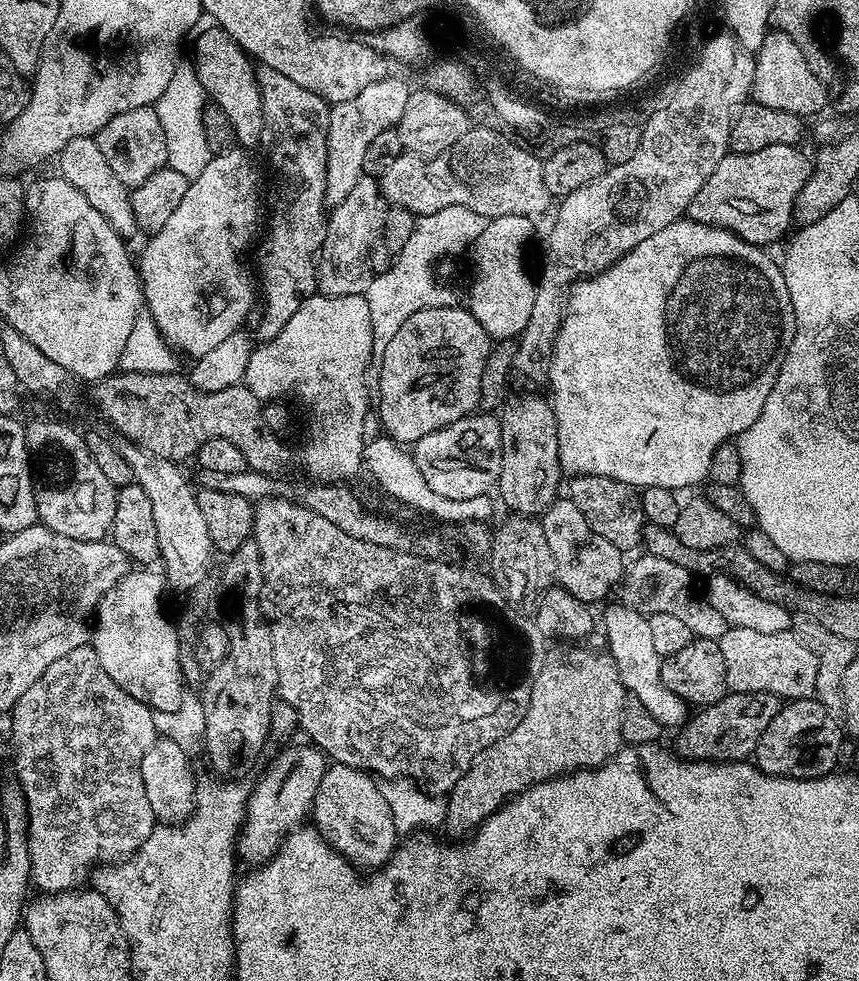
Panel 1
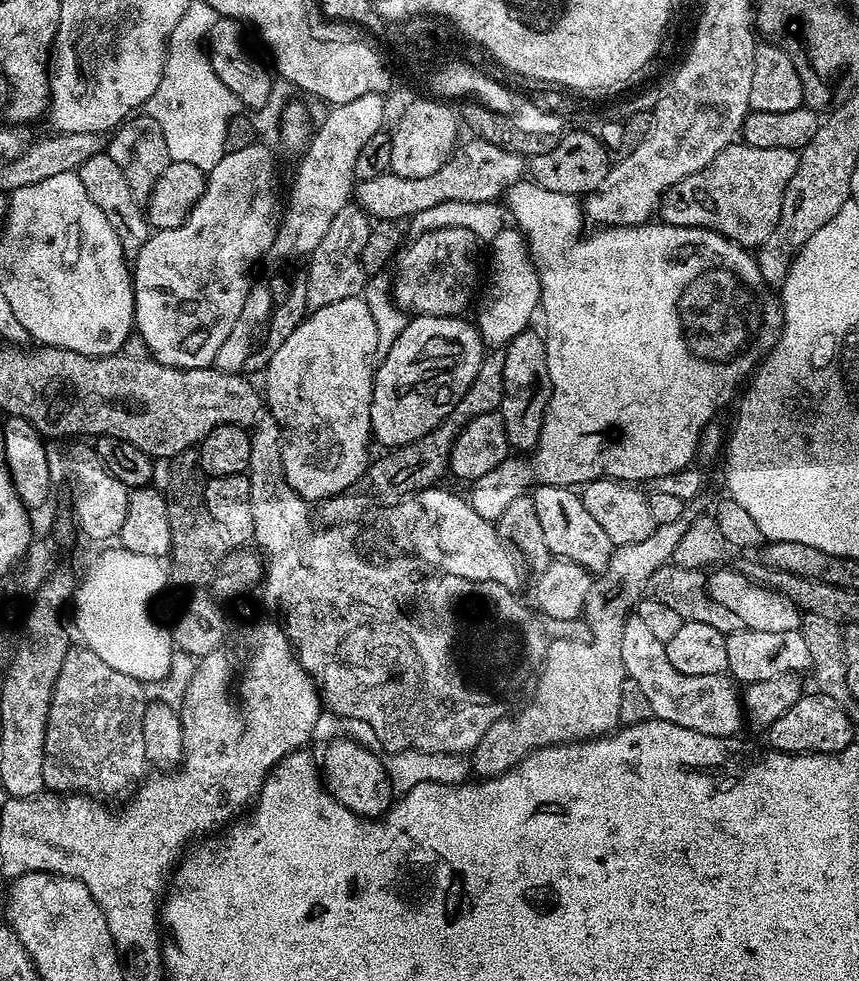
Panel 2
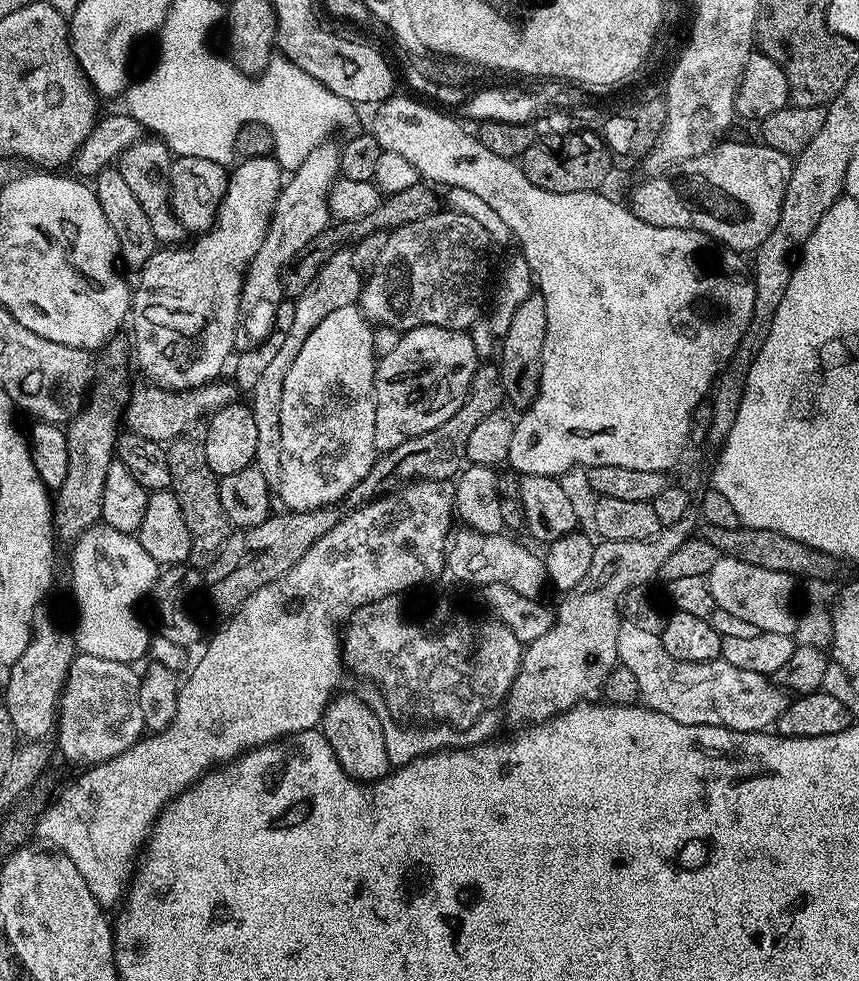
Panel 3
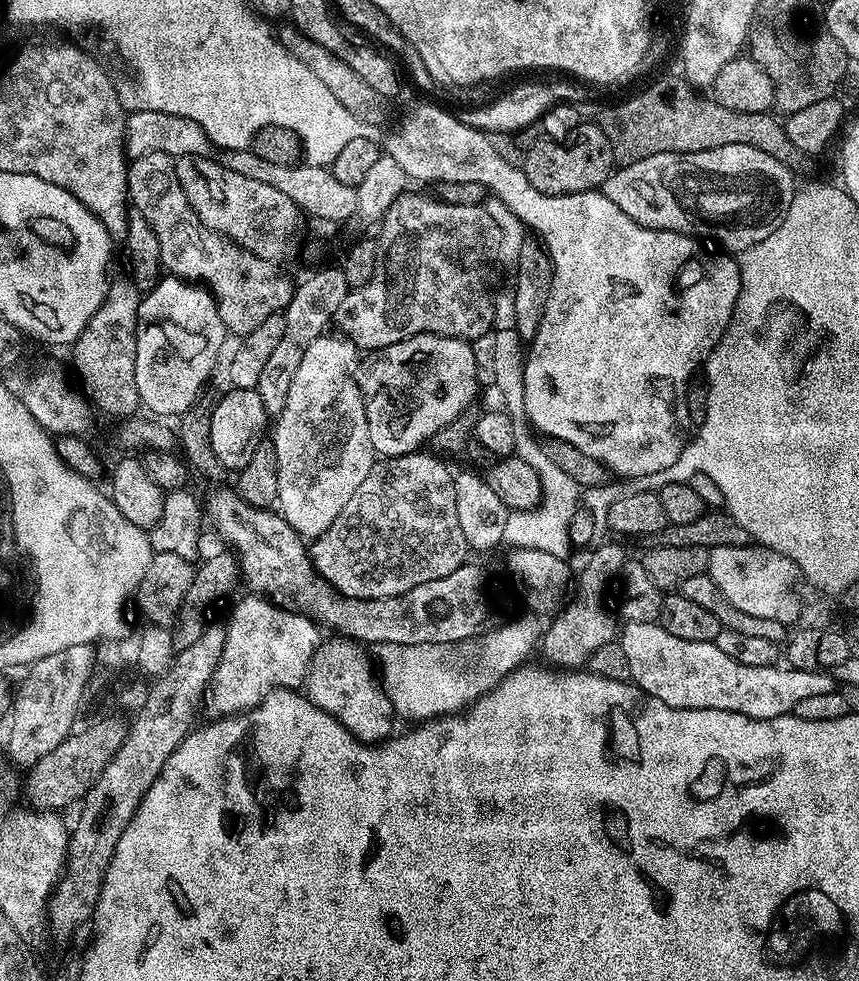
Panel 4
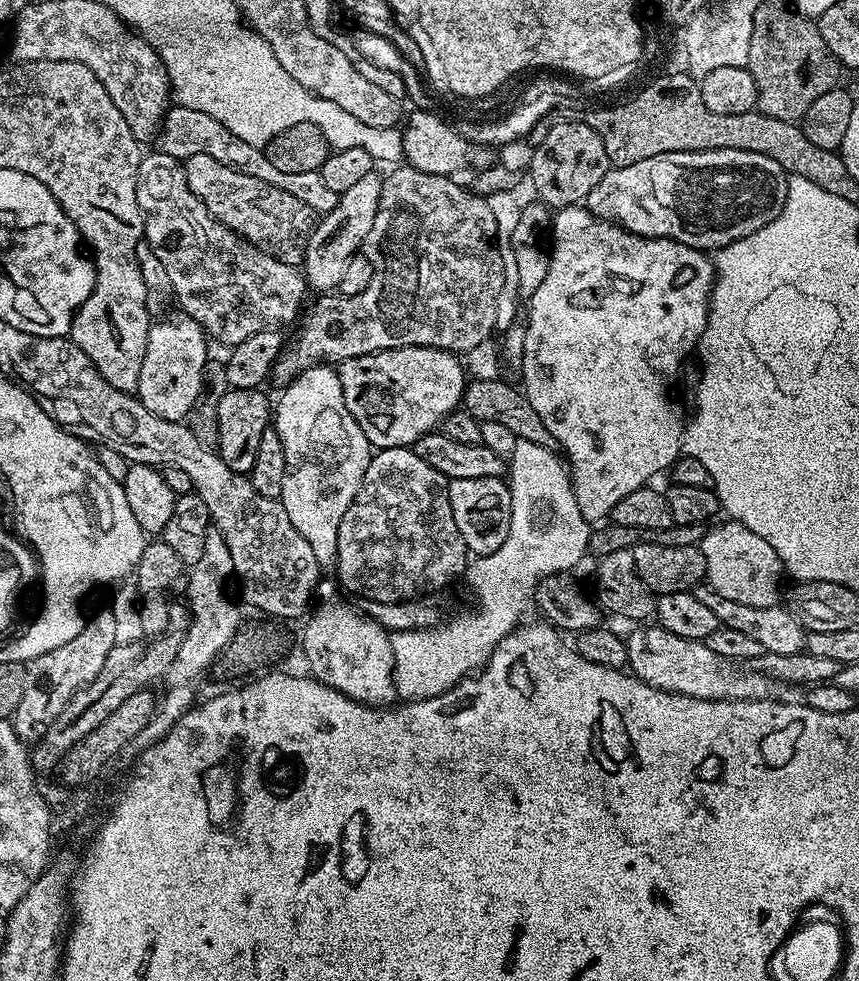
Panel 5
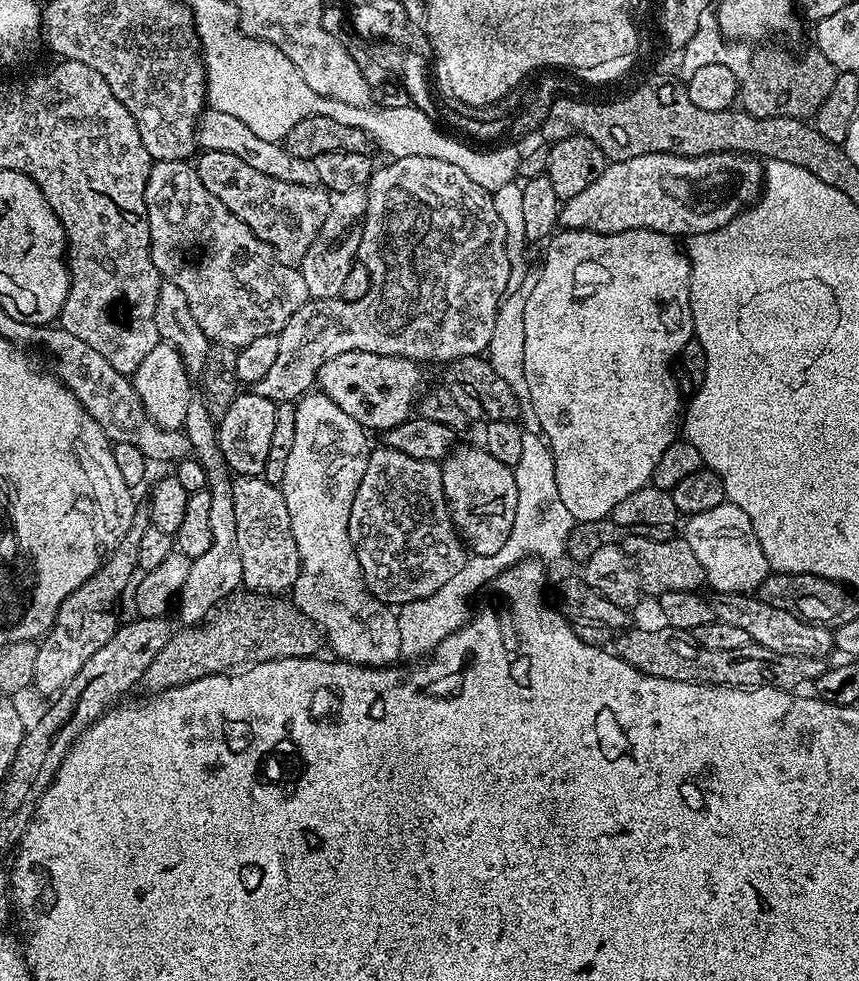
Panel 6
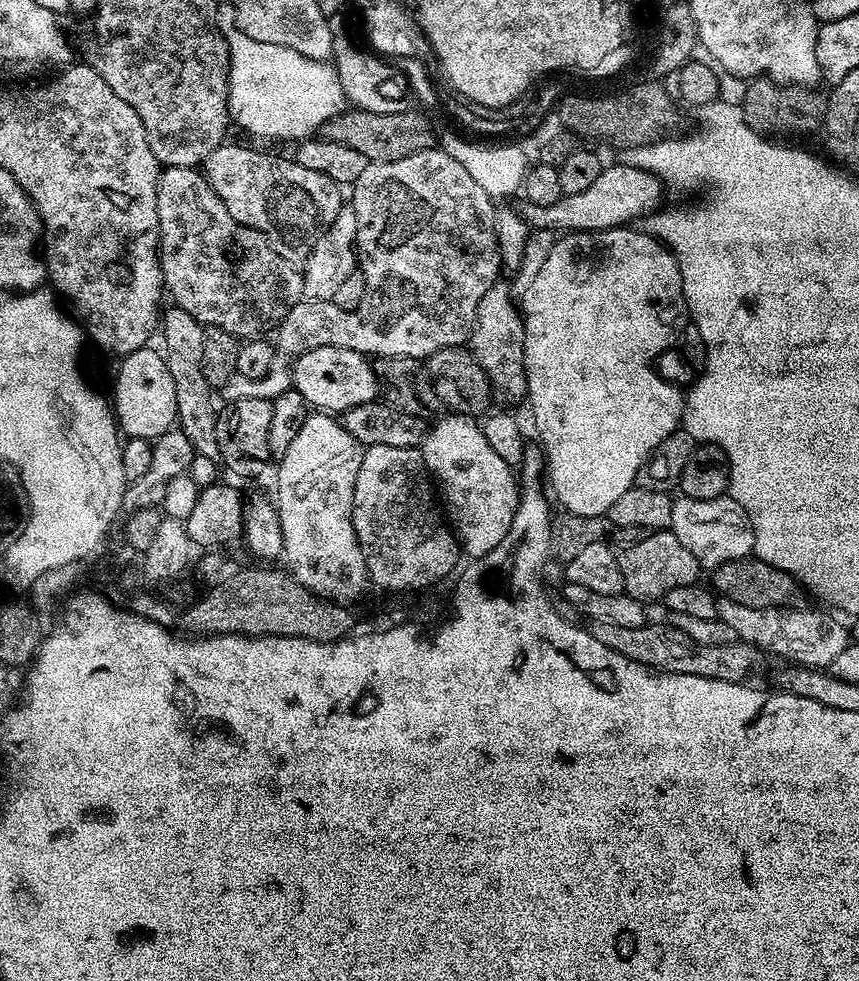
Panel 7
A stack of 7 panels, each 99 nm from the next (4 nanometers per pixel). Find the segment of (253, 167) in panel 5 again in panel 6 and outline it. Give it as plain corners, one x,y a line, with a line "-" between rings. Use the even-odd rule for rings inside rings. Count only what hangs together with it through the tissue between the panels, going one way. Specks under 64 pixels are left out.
213,107
201,112
196,138
203,151
234,154
234,158
242,158
242,162
254,166
254,170
262,170
262,174
270,174
270,178
282,178
282,182
294,182
295,184
320,184
318,170
314,170
311,160
295,157
287,151
283,143
258,138
258,134
254,134
254,130
246,126
246,122
234,118
234,114
226,114

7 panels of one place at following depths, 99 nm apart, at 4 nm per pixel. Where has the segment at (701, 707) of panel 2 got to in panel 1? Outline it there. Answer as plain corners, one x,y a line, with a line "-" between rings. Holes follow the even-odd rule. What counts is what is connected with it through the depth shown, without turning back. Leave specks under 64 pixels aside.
613,602
604,612
602,631
608,643
607,655
611,656
618,666
618,674
624,683
625,693
637,697
665,729
679,729
689,719
690,705
682,698
678,698
678,694
671,692
662,682
660,677
662,657
658,650
654,650
648,616
633,608
627,608
625,604

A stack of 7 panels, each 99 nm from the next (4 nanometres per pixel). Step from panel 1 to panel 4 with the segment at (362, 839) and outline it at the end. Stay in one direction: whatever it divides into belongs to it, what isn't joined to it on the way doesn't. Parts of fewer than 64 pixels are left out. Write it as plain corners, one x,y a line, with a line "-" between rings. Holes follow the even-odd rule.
337,638
338,640
332,640
329,642
321,643
320,647
316,649
316,657
312,659
312,667
308,673
308,678
306,681
306,695
312,703
317,704
317,706
322,709
326,714
330,714
334,719
336,719
342,727
347,730
347,732
356,737
357,740
372,746
377,742
383,742
393,735
394,729
392,729
392,720
394,721
394,713
392,710
392,703
390,698
384,693
381,681
378,679
377,673
374,671
373,661
370,659
368,661
368,656
363,652
365,650
359,643
353,642
347,638

